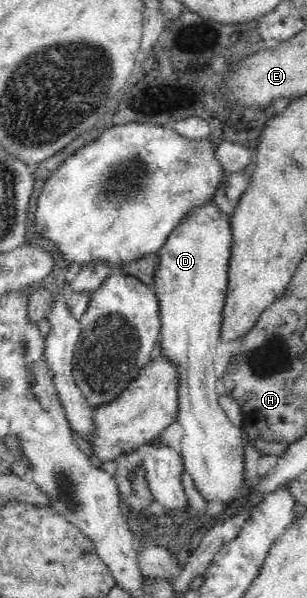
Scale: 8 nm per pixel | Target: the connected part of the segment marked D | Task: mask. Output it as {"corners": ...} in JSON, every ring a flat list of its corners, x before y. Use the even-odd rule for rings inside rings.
{"corners":[[215,201,195,207,191,213,168,235,167,241,159,251,159,266,154,274,153,289,159,300,161,318,160,341,161,356,166,357,178,371,177,424,182,427,180,441,182,463,198,491,209,503,219,500,227,507,233,500,243,500,249,495,249,487,243,485,245,465,245,440,241,427,233,425,219,404,215,391,215,370,213,359,217,351,222,328,223,308,228,288,228,268,231,257,231,224,229,217,221,212]]}

